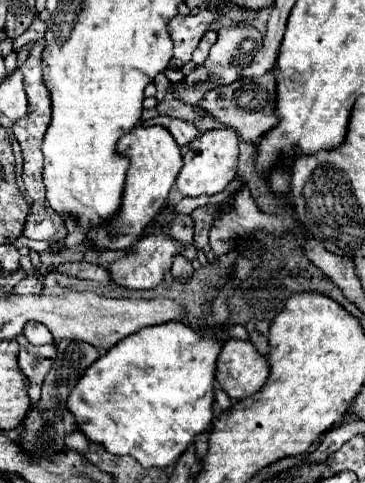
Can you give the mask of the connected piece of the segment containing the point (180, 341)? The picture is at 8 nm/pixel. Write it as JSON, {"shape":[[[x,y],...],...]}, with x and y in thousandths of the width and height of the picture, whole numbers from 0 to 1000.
{"shape":[[[592,627],[570,648],[564,681],[526,681],[488,665],[384,681],[323,706],[214,785],[186,818],[186,851],[203,859],[214,888],[307,942],[356,942],[389,967],[460,967],[510,934],[526,909],[559,896],[586,863],[586,768],[608,710],[592,706],[603,673],[625,660],[625,636]]]}

